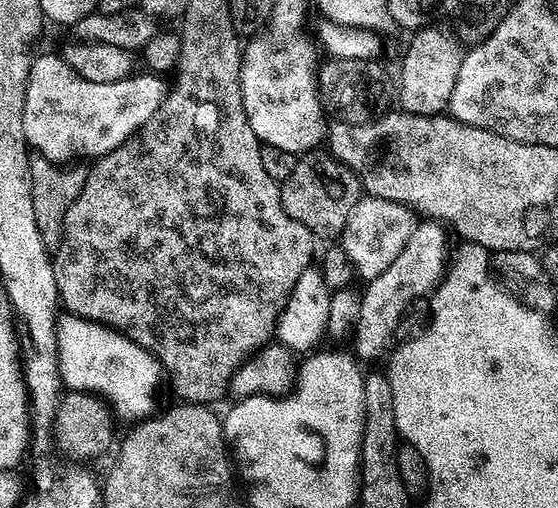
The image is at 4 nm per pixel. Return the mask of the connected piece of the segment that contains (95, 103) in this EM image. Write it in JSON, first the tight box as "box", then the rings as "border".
{"box":[23,53,170,164],"border":[[[38,53],[29,69],[23,100],[25,141],[40,157],[58,164],[85,160],[81,158],[99,159],[119,148],[159,112],[159,104],[170,92],[165,81],[152,72],[137,72],[111,84],[95,84],[83,80],[56,53]]]}

